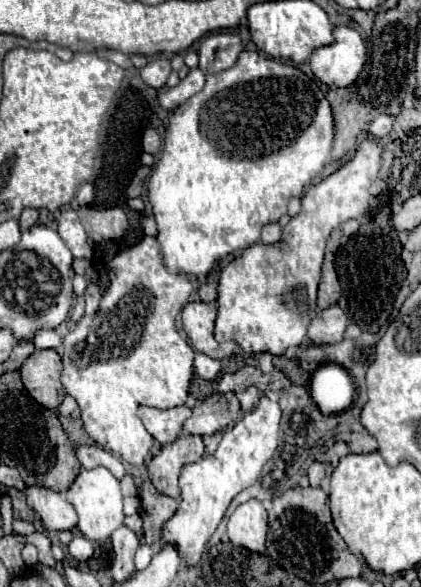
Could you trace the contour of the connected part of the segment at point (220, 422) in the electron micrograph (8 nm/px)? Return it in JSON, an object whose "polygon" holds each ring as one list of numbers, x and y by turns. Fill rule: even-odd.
{"polygon":[[235,393,209,395,205,401,193,407,193,415,185,421,183,433,213,435,225,431,241,419,241,409]]}

